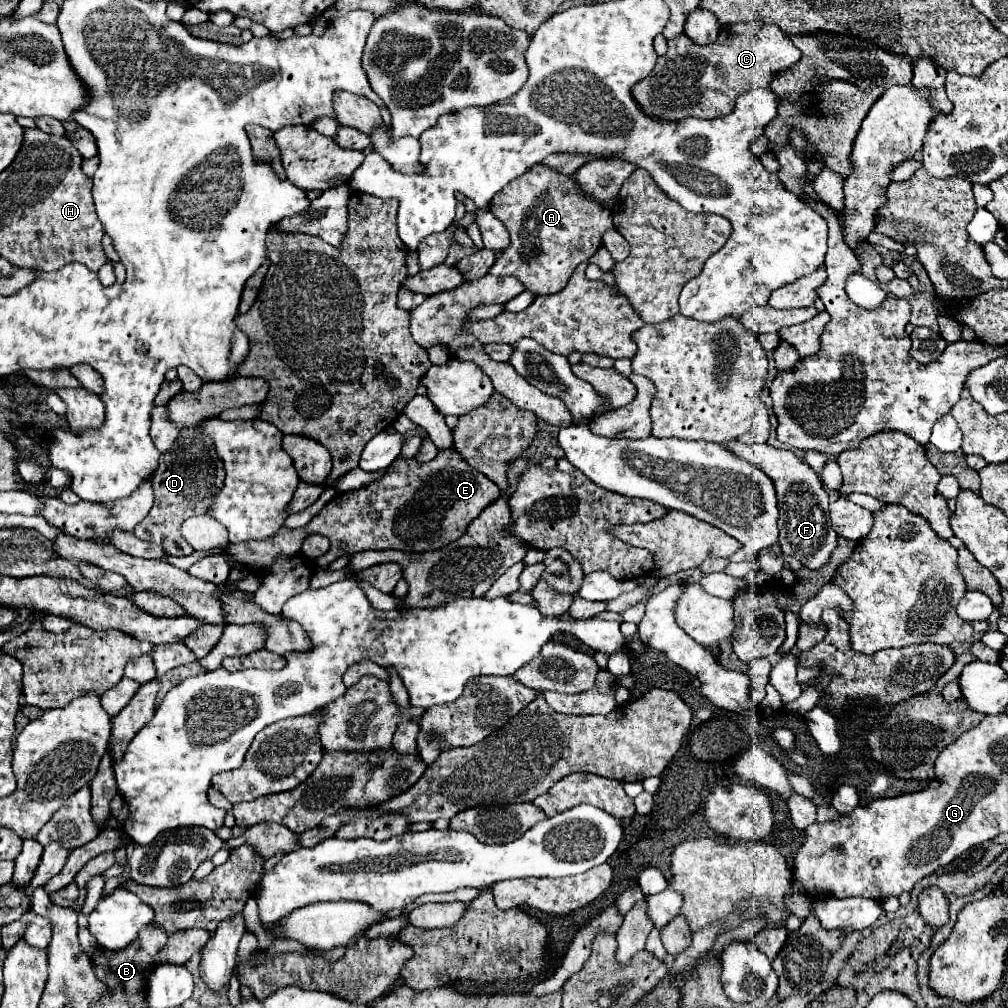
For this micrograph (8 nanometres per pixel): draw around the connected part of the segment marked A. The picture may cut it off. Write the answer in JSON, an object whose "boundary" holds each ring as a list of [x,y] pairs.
{"boundary":[[[542,162],[508,182],[508,186],[492,198],[488,208],[504,222],[512,240],[512,244],[498,254],[490,274],[514,276],[536,296],[560,292],[576,266],[596,254],[602,246],[604,232],[612,228],[612,212],[608,208],[598,206],[596,198],[584,194],[584,190],[576,186],[576,178],[560,174]]]}

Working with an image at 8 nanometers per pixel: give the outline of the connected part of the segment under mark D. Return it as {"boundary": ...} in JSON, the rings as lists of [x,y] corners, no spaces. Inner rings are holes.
{"boundary":[[[182,428],[174,448],[160,456],[152,484],[156,496],[154,506],[140,522],[140,526],[136,526],[134,534],[142,540],[162,546],[170,556],[192,554],[192,546],[188,546],[188,542],[184,542],[184,536],[180,534],[180,524],[190,516],[208,514],[212,510],[216,494],[220,494],[224,486],[224,468],[214,452],[214,444],[210,442],[210,438],[202,432]]]}

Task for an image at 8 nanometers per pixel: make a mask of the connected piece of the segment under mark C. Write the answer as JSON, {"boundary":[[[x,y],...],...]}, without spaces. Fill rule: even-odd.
{"boundary":[[[740,22],[734,26],[724,26],[720,30],[720,36],[714,44],[708,46],[698,46],[694,44],[686,34],[680,34],[678,38],[668,42],[668,52],[658,58],[658,64],[654,70],[640,80],[632,88],[632,98],[638,102],[644,114],[656,120],[664,122],[680,122],[690,116],[696,118],[722,118],[734,110],[736,98],[752,88],[758,86],[768,86],[770,80],[782,72],[784,68],[792,66],[800,58],[800,52],[792,46],[792,42],[784,36],[780,28],[774,24],[764,24],[764,22]]]}

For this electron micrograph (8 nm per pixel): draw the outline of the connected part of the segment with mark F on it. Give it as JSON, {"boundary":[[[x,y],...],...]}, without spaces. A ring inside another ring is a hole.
{"boundary":[[[732,440],[728,448],[740,456],[760,466],[774,482],[778,492],[778,508],[780,508],[780,546],[782,552],[800,560],[808,570],[820,570],[832,556],[838,546],[838,534],[832,530],[832,522],[828,522],[828,492],[822,488],[822,482],[814,474],[814,470],[794,456],[790,450],[772,448],[770,444],[754,444],[746,446],[744,442]]]}

